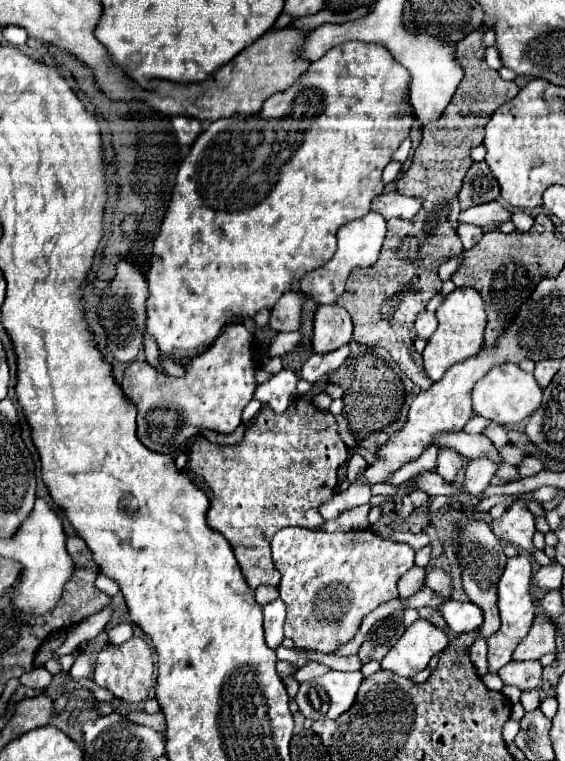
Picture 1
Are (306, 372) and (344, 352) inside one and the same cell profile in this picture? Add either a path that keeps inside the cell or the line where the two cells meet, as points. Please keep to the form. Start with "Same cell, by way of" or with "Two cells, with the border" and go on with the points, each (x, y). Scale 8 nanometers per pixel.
Same cell, by way of (311, 375)

